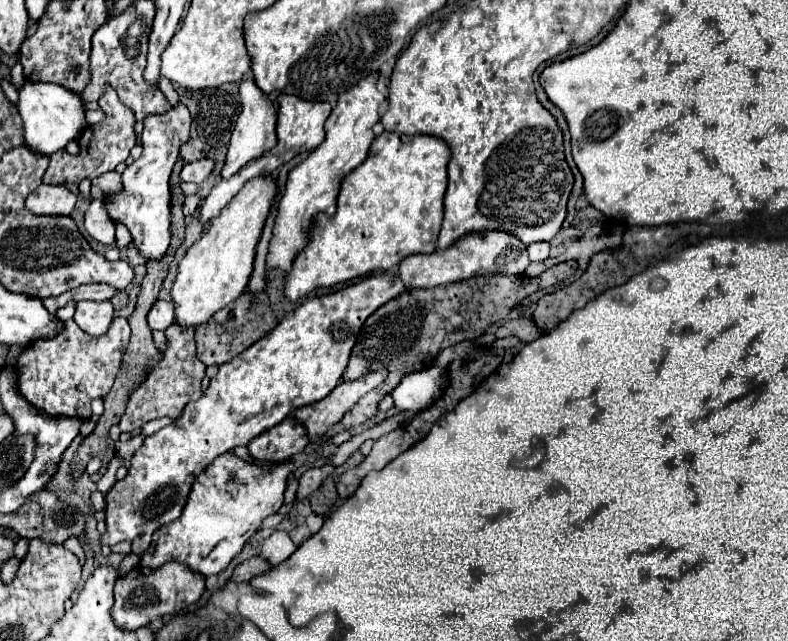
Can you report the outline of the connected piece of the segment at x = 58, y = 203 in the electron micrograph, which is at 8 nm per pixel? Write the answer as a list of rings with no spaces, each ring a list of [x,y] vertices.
[[[40,185],[26,199],[26,209],[34,215],[70,215],[76,195],[64,185]]]

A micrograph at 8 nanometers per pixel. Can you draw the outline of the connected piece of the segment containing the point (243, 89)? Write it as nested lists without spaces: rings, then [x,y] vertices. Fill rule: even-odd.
[[[246,77],[240,83],[240,103],[242,103],[242,111],[240,117],[236,121],[236,129],[232,133],[230,145],[228,145],[228,155],[226,155],[226,165],[222,169],[222,177],[228,179],[232,177],[244,163],[248,163],[250,159],[260,157],[262,153],[270,151],[276,145],[276,109],[270,103],[270,99],[258,89],[258,85],[254,83],[252,77]]]

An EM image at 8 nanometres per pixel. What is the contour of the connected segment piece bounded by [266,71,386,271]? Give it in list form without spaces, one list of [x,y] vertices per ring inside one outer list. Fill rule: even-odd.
[[[372,71],[352,89],[338,97],[338,103],[326,123],[324,143],[318,145],[302,163],[298,163],[288,173],[286,191],[282,195],[274,225],[274,237],[270,241],[270,253],[266,261],[268,267],[280,267],[282,271],[288,271],[292,267],[294,255],[306,245],[306,231],[310,229],[310,219],[320,211],[326,211],[328,215],[336,213],[336,199],[340,193],[342,179],[346,177],[346,173],[362,165],[374,141],[372,127],[380,121],[380,107],[386,101],[386,95],[378,89],[378,79],[380,71]]]

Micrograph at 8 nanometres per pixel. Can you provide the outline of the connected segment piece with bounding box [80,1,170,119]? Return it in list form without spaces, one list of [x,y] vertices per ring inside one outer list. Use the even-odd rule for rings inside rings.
[[[136,1],[122,15],[108,19],[94,33],[90,55],[90,81],[86,89],[80,93],[84,103],[100,99],[104,85],[110,83],[112,87],[116,87],[122,103],[134,111],[136,119],[144,119],[150,113],[164,113],[166,109],[170,109],[170,103],[166,101],[164,93],[142,79],[142,71],[146,67],[146,45],[152,19],[154,19],[154,1]]]

